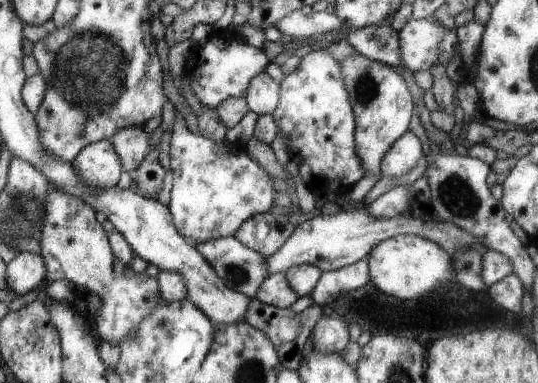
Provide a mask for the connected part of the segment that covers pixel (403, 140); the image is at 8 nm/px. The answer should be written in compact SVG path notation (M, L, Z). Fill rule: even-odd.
M409 130L391 146L389 152L383 157L382 176L397 178L397 176L403 176L405 172L409 174L409 170L416 166L423 154L425 153L421 140Z

